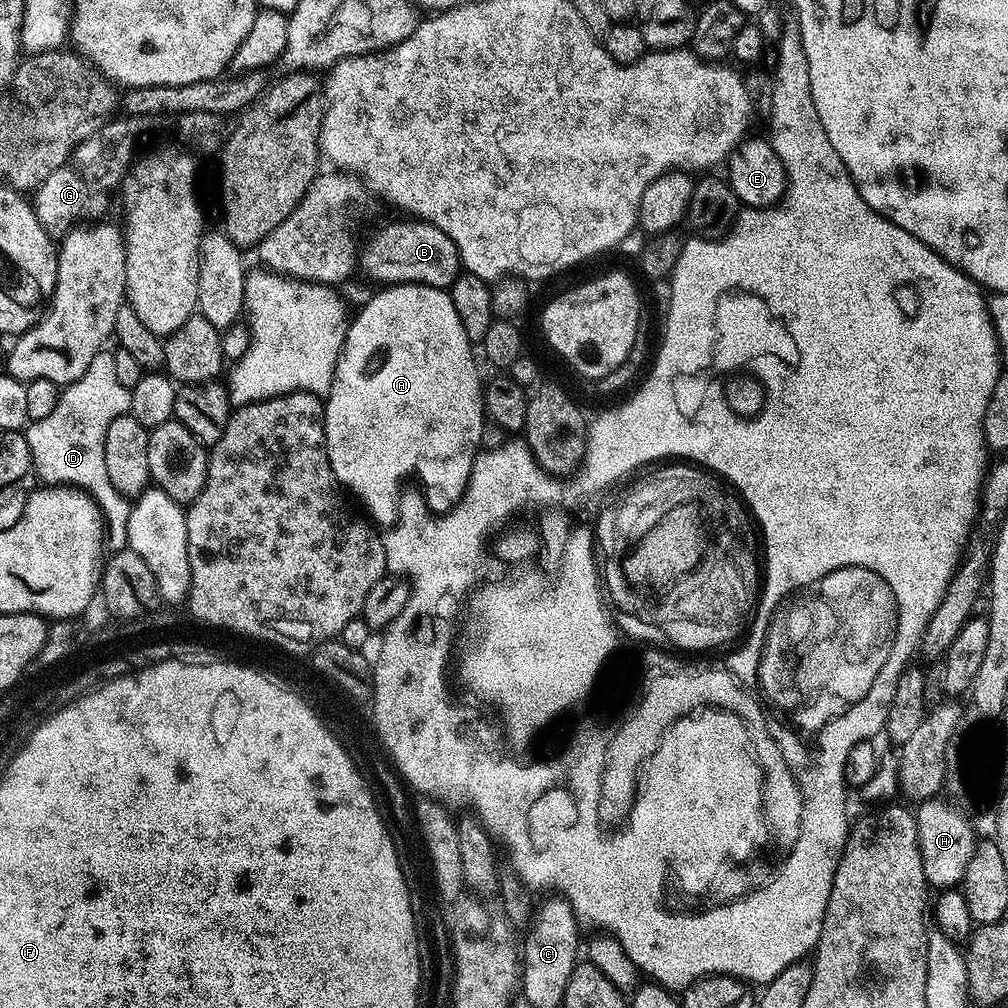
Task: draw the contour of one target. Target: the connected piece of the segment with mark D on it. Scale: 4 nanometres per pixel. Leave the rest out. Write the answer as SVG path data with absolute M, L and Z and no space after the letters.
M105 350L94 356L86 368L82 378L67 385L59 393L57 405L46 418L31 421L27 425L24 437L30 446L32 467L35 475L41 476L48 486L71 486L88 493L95 500L106 521L106 540L113 549L128 547L128 523L132 513L129 497L118 494L114 490L114 482L110 482L110 474L106 474L106 430L110 430L110 422L119 416L127 416L132 411L132 390L121 386L116 379L115 358L113 351Z

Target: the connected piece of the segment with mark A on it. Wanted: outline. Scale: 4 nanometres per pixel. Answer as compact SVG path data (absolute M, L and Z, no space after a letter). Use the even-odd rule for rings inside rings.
M396 284L387 285L380 292L372 297L364 308L349 321L347 334L344 336L344 344L341 348L339 358L336 360L335 374L331 388L326 393L324 406L324 449L330 458L330 466L336 475L336 481L340 487L347 490L353 497L364 503L363 511L377 525L391 526L396 523L396 513L398 511L398 497L402 491L400 479L408 476L411 472L416 472L416 476L421 480L422 491L427 499L429 508L439 514L447 512L453 504L458 503L462 494L468 489L468 479L472 473L472 467L476 461L478 453L481 451L482 443L480 439L484 436L484 424L486 425L486 413L484 410L483 379L480 380L480 372L474 360L473 341L469 340L466 330L463 329L462 322L458 319L458 312L454 307L451 293L443 288L430 287L425 284ZM372 350L390 350L390 366L382 370L374 380L360 380L360 370L364 366L364 358Z

